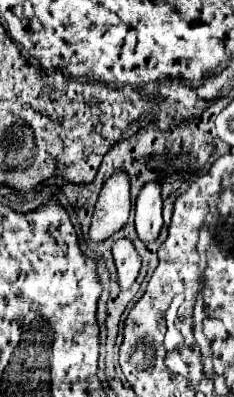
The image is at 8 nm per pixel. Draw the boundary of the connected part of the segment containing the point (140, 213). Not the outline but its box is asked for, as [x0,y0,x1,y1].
[136,180,162,242]

